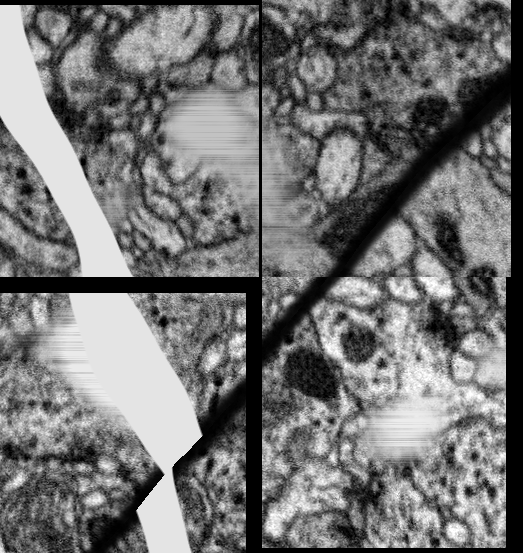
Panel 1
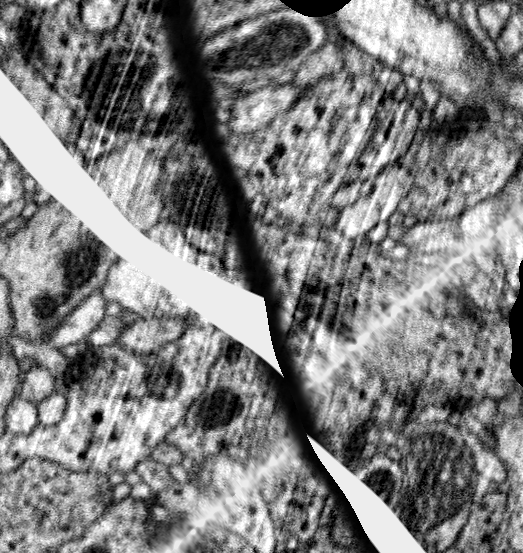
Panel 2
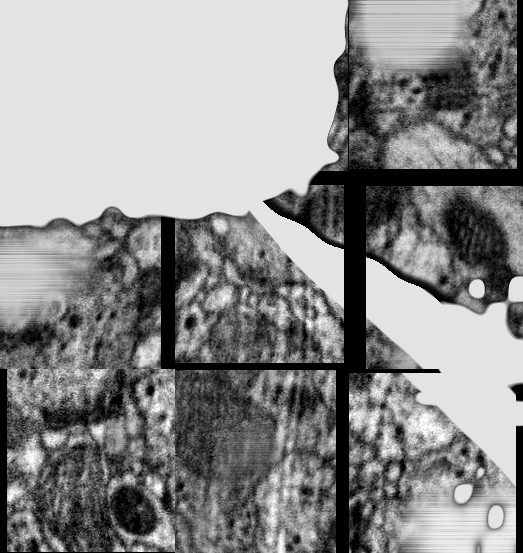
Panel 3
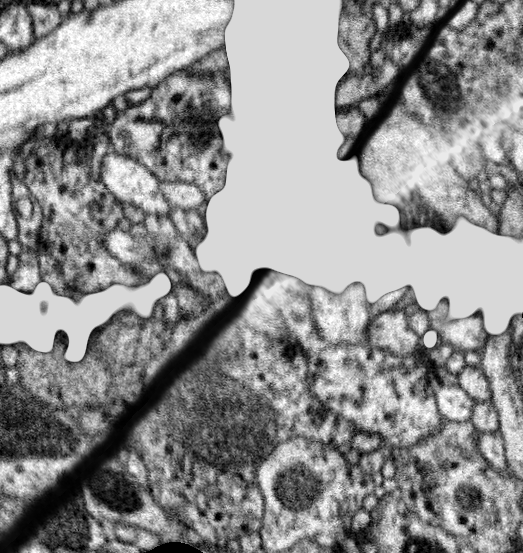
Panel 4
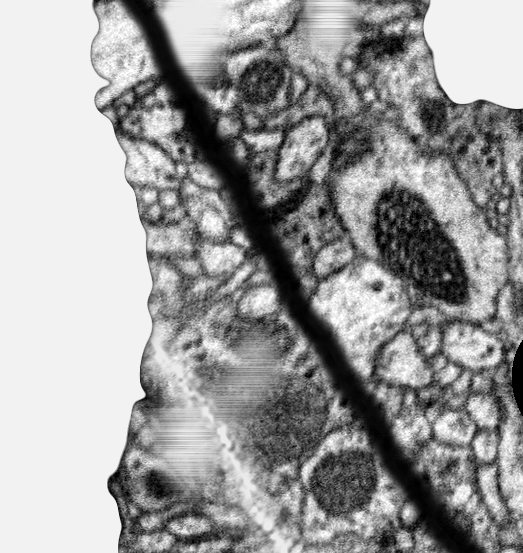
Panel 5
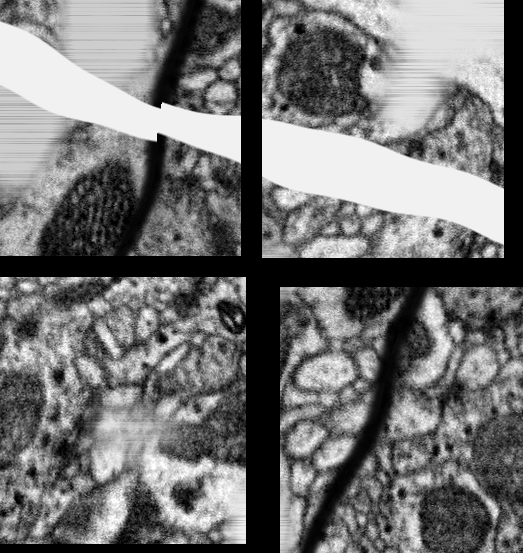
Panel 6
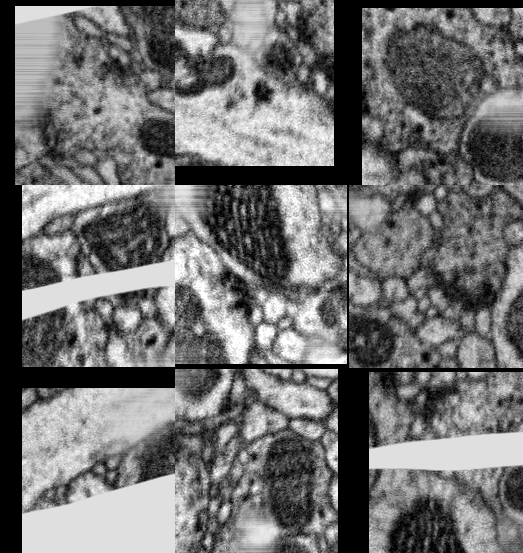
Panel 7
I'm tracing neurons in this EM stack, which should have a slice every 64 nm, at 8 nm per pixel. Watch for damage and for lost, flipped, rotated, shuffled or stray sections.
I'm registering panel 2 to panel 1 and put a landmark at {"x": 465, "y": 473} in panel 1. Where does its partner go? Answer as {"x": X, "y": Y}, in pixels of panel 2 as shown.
{"x": 37, "y": 511}

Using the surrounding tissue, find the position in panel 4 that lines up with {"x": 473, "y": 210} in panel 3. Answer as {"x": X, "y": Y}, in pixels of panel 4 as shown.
{"x": 420, "y": 218}

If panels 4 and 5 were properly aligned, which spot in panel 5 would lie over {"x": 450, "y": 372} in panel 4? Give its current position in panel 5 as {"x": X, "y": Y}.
{"x": 452, "y": 394}

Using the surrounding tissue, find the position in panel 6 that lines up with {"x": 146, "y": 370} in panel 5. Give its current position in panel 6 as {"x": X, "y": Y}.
{"x": 91, "y": 392}

